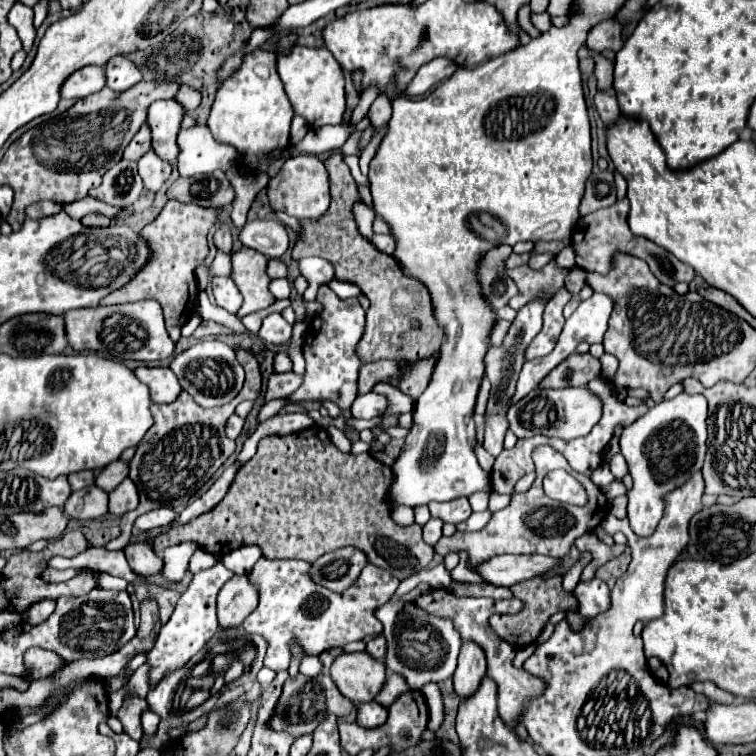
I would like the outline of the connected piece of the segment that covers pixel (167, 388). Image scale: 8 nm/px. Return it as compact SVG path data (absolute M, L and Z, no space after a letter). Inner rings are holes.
M136 367L134 375L148 385L152 403L170 403L182 391L176 375L168 367Z

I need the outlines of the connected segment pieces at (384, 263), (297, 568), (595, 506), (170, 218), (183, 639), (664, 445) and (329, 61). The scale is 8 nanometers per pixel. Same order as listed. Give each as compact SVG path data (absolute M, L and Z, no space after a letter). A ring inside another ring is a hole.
M334 153L330 159L326 159L326 169L330 175L332 203L318 221L300 221L304 235L296 241L292 259L300 261L302 257L316 255L330 261L338 281L350 281L358 285L370 299L370 309L366 311L366 331L358 343L358 357L362 357L362 363L394 359L406 365L408 361L420 361L436 355L442 343L442 329L434 321L426 287L416 279L404 277L392 255L378 251L358 233L352 205L360 199L360 195L348 165L342 161L342 155Z
M260 557L252 571L248 573L250 583L258 589L260 603L250 613L242 627L248 633L262 635L268 641L268 653L264 665L272 671L284 671L290 665L290 639L298 639L308 655L320 655L332 647L344 647L350 641L360 641L382 631L382 623L374 617L374 609L380 607L394 595L398 579L378 569L376 565L366 565L360 573L356 585L344 593L332 593L318 583L310 581L310 563L296 559L266 559Z
M552 447L536 451L532 459L534 459L534 465L536 465L536 479L526 493L512 495L510 505L502 511L496 511L494 517L490 519L490 525L486 525L482 531L478 531L478 533L456 531L452 537L442 537L434 545L434 551L442 557L446 557L448 553L466 551L470 567L478 567L482 561L488 561L490 557L504 555L504 553L542 553L542 555L552 555L552 557L568 555L574 541L580 535L594 529L606 517L604 511L608 511L608 501L602 495L602 491L584 475L578 477L582 487L588 493L588 503L584 507L572 507L572 505L568 507L568 505L562 505L562 503L556 503L556 501L548 499L542 491L544 475L552 469L564 469L564 471L574 475L574 469L570 469L568 461Z
M168 201L160 215L148 223L140 237L146 241L150 249L150 257L146 265L120 289L106 295L100 305L114 305L114 303L134 303L144 299L154 299L164 309L166 331L170 333L172 341L178 341L182 325L196 313L198 303L198 285L192 279L192 273L198 265L204 263L208 257L208 231L218 223L218 211L206 209L198 205L184 205L178 201Z
M216 557L214 567L194 573L188 589L180 595L170 621L166 625L162 625L152 651L146 653L146 657L148 657L146 663L150 665L150 671L148 671L150 689L154 689L162 679L166 679L166 675L170 675L170 673L178 671L182 665L186 665L216 635L216 631L218 631L216 597L218 597L218 591L222 589L222 585L226 581L230 581L232 577L234 577L234 573L224 567L222 557Z
M680 393L670 401L656 403L644 417L624 427L620 437L620 453L624 455L628 463L628 473L632 475L632 489L628 491L628 521L636 535L648 537L654 533L658 521L662 519L664 505L666 505L666 493L678 489L678 485L684 485L694 473L702 471L704 457L706 457L706 399L702 395L688 395Z
M296 43L290 47L290 53L276 53L276 67L294 113L302 115L310 127L338 125L342 121L342 113L346 111L344 73L328 49Z

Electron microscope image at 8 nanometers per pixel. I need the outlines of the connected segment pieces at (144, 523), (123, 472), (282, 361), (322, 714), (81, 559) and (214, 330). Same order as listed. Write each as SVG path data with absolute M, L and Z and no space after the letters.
M162 507L162 509L148 511L146 515L140 515L140 517L136 519L136 523L134 523L134 525L136 525L138 529L146 531L146 529L152 529L152 527L168 525L168 523L172 523L176 517L178 517L178 515L176 515L172 509L168 509L168 507Z
M114 461L114 463L110 463L110 465L106 465L104 469L102 469L102 473L96 477L96 485L102 489L102 491L106 491L106 493L110 493L122 479L126 479L128 477L128 463L124 463L124 461Z
M276 353L273 364L274 371L282 373L282 371L290 371L292 369L292 359L286 353Z
M298 673L294 679L290 677L284 683L284 691L282 691L282 699L276 705L274 717L270 717L270 721L266 725L270 725L272 731L286 731L292 737L302 737L312 733L328 715L336 715L336 717L346 717L352 711L352 703L346 701L340 691L336 689L336 685L330 681L330 677L324 673L318 679L306 677L302 673Z
M90 547L88 551L66 559L66 557L52 557L46 561L48 569L68 569L68 567L92 567L94 571L106 571L110 575L124 577L128 583L134 581L136 573L128 567L124 551L104 551L102 547Z
M202 321L198 325L198 329L194 331L194 337L196 339L204 339L208 335L222 335L222 333L230 333L230 329L220 325L220 323L214 323L214 321Z

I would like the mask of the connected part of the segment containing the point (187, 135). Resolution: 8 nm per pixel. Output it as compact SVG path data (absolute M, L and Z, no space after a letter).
M196 123L190 129L180 129L176 141L180 149L176 167L182 177L202 175L216 169L228 171L238 159L236 149L214 141L208 125Z

